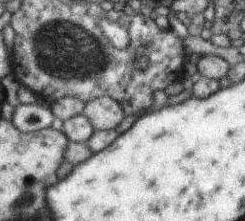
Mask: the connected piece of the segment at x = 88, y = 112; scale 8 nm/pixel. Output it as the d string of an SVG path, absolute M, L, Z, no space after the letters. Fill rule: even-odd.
M103 95L84 103L82 115L89 120L93 131L113 130L126 115L113 98Z

